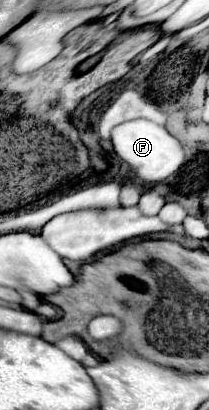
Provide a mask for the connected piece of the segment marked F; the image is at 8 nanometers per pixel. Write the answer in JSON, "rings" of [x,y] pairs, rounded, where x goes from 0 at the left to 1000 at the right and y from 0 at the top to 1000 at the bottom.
{"rings":[[[622,293],[555,307],[536,317],[536,356],[555,380],[622,405],[651,434],[708,449],[775,444],[880,405],[880,366],[861,346],[785,307],[756,307],[718,293]]]}

